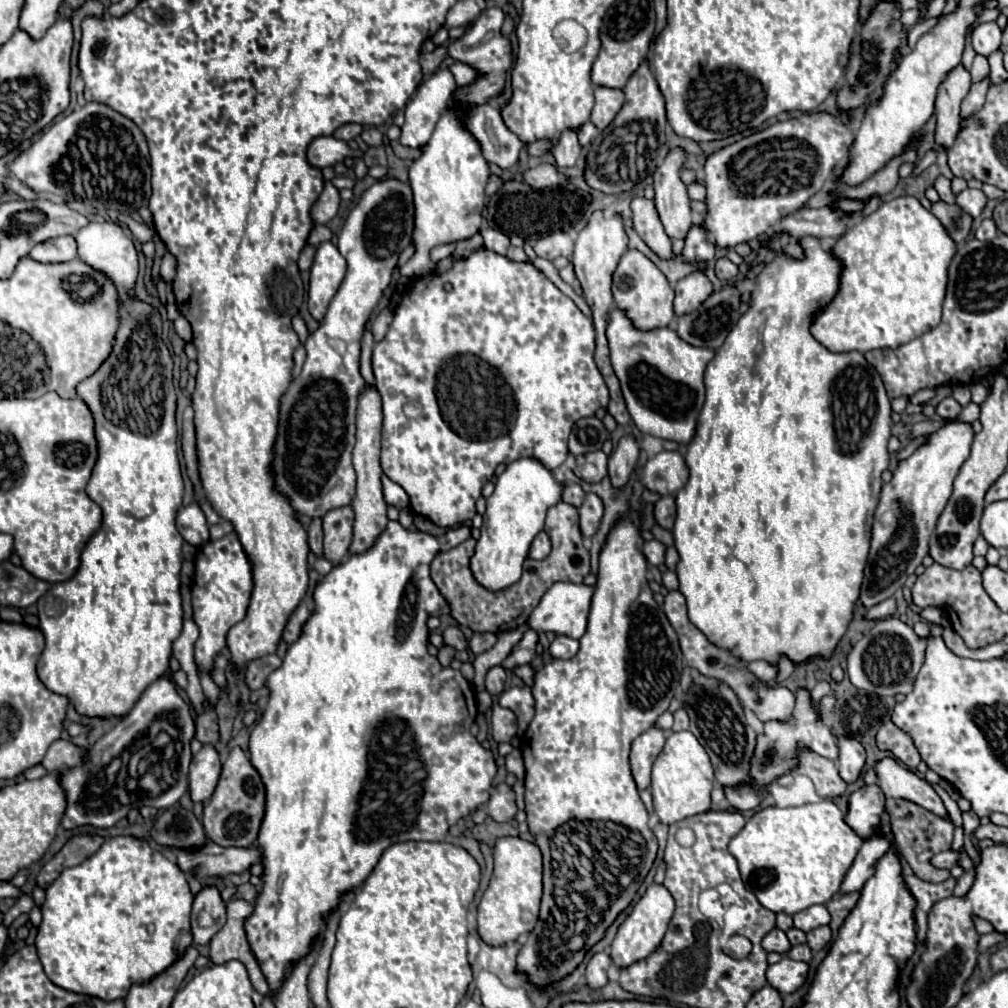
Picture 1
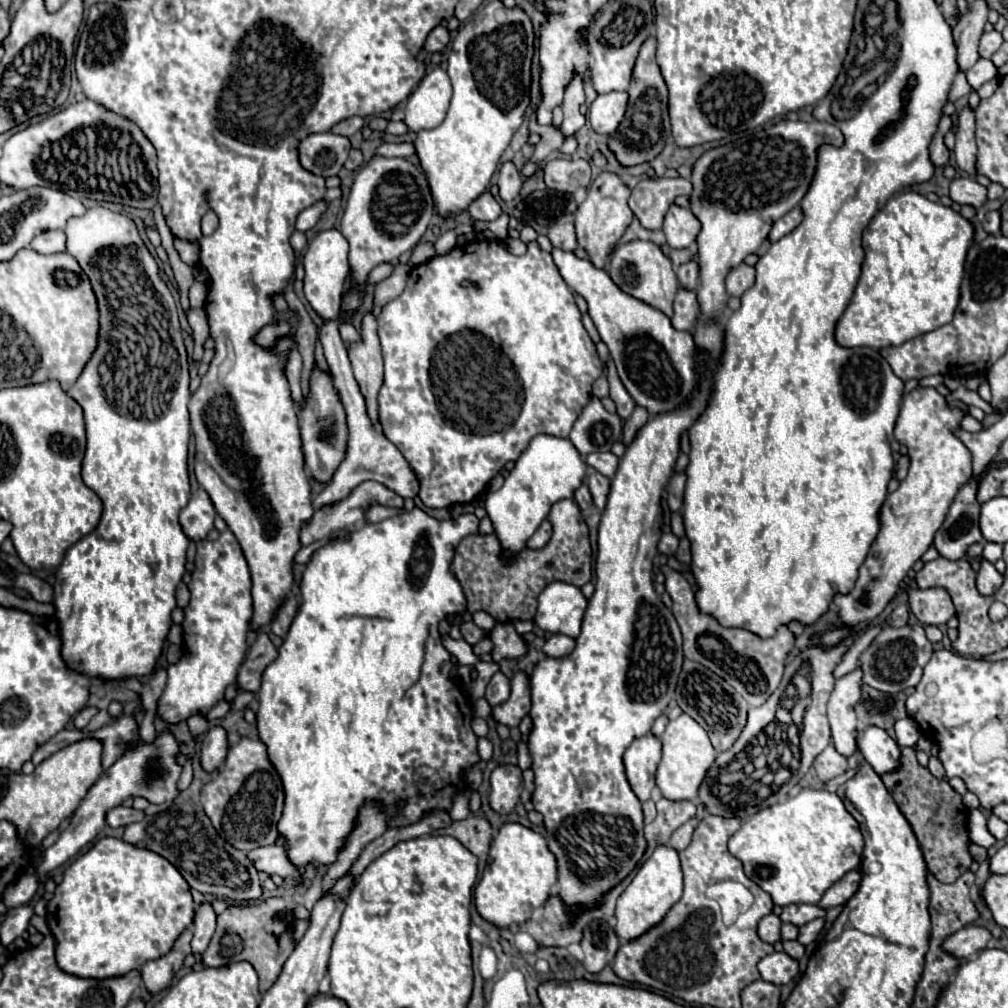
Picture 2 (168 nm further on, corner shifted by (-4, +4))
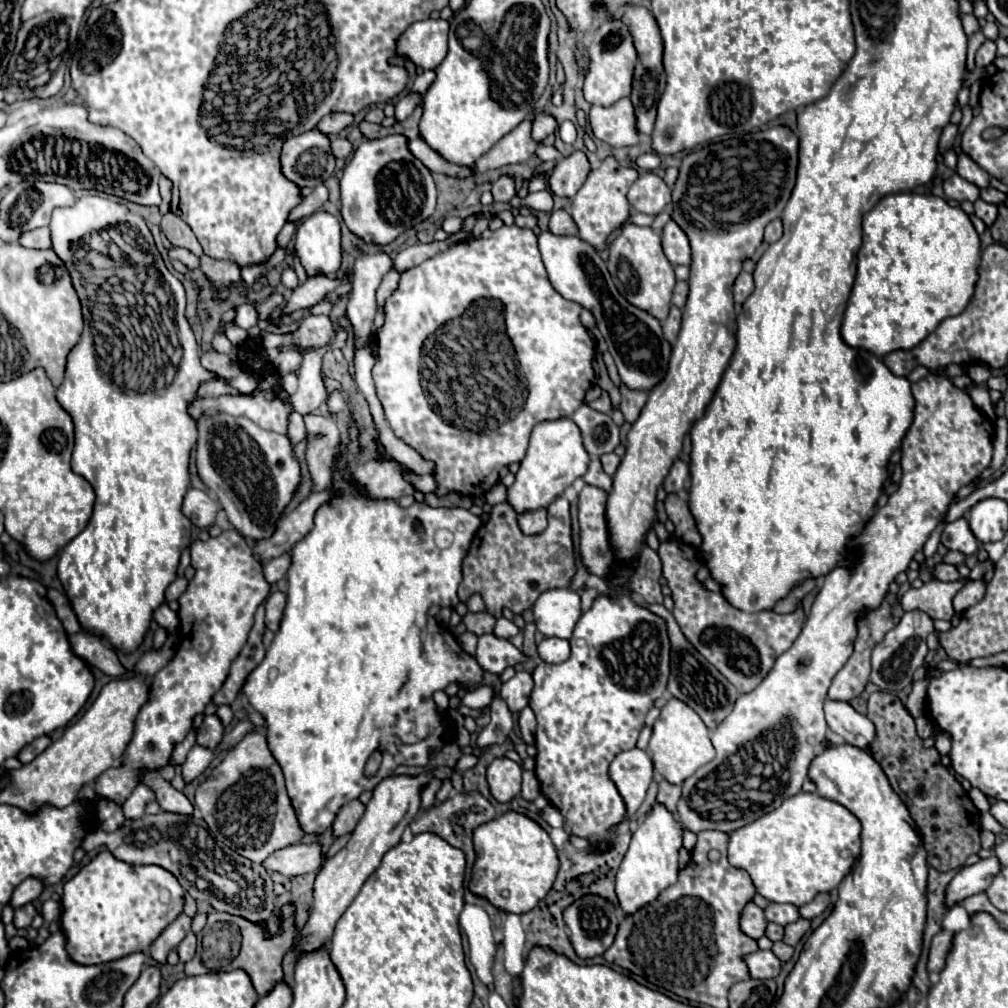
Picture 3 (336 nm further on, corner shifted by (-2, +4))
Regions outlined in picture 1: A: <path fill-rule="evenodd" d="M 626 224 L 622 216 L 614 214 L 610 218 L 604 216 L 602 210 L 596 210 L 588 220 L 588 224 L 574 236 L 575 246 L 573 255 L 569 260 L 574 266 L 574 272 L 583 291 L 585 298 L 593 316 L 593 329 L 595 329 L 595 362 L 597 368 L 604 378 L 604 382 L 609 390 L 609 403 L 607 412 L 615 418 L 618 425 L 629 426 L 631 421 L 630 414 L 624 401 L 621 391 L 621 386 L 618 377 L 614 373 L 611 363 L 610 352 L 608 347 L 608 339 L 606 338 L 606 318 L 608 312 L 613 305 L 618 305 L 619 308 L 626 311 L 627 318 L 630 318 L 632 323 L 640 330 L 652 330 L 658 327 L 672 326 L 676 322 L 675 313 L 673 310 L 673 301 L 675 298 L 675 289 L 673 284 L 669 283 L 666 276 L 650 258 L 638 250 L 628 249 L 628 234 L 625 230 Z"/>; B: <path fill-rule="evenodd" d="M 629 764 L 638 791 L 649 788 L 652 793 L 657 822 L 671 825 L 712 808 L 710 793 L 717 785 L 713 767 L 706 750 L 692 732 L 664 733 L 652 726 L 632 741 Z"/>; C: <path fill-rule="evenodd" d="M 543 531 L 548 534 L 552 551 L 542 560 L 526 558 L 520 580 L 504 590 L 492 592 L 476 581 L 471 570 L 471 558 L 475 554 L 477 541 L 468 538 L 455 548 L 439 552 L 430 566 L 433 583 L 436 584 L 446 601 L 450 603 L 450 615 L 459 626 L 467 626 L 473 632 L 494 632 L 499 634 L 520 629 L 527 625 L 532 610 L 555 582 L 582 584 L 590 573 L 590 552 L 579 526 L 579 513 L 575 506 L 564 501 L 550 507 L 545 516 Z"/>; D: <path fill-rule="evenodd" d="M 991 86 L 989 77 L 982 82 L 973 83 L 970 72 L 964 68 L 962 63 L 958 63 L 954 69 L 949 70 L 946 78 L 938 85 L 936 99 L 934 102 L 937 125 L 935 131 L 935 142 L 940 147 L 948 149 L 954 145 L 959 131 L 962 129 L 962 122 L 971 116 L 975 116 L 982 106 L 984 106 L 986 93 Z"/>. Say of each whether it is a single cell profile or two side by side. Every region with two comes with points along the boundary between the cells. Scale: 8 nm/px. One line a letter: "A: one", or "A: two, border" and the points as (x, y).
A: two, border (627, 248), (619, 257), (612, 274), (610, 290), (614, 303)
B: two, border (667, 733), (662, 749), (653, 759), (649, 787)
C: one
D: two, border (973, 83), (960, 102), (958, 116), (961, 122)

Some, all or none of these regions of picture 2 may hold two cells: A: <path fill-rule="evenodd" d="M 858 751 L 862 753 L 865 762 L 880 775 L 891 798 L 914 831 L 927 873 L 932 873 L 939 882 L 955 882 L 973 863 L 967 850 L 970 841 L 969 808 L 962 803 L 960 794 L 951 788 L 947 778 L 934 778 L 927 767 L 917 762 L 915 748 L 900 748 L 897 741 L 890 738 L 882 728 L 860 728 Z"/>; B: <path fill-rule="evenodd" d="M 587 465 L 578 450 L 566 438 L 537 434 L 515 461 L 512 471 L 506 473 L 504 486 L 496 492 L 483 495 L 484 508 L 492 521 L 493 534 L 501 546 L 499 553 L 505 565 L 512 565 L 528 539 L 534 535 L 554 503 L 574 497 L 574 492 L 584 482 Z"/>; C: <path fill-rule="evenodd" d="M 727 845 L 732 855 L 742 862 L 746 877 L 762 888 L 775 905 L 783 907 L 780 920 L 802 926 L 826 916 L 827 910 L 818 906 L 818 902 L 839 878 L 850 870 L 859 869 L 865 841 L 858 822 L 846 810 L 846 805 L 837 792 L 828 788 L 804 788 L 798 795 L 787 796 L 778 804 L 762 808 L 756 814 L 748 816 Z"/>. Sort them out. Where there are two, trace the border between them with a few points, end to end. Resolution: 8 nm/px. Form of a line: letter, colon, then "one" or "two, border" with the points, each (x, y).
A: two, border (901, 748), (901, 767), (896, 771), (885, 773), (881, 777)
B: one
C: two, border (817, 904), (792, 903), (782, 906)

